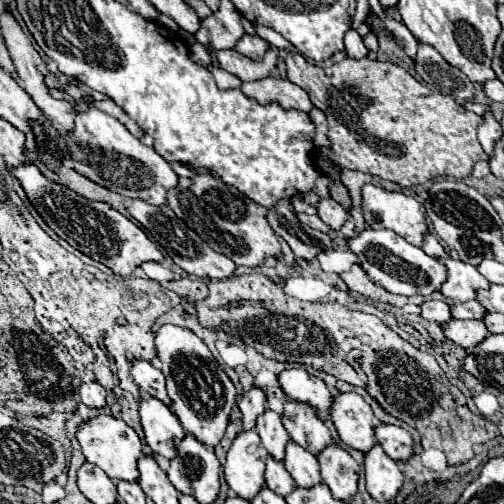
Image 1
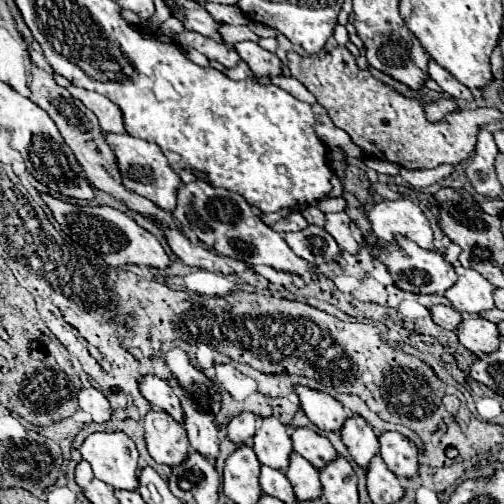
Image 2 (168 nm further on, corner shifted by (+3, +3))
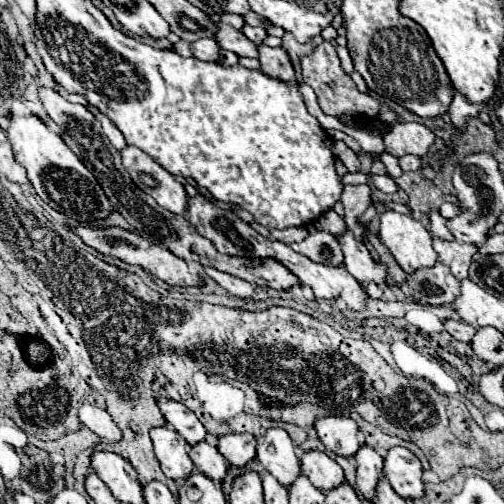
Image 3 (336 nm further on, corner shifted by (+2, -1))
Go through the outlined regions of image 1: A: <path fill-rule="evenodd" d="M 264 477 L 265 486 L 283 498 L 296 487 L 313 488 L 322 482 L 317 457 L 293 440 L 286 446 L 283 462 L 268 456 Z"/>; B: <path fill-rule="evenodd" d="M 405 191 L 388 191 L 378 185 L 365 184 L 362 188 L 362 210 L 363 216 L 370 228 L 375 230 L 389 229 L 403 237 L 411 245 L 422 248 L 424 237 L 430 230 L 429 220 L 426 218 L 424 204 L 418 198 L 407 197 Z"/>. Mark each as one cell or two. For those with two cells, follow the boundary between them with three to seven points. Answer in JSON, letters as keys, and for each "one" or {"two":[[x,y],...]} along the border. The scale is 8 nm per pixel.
{"A":{"two":[[282,462],[288,474],[296,486]]},"B":"one"}

